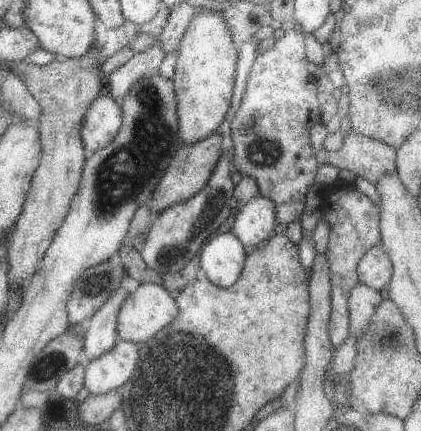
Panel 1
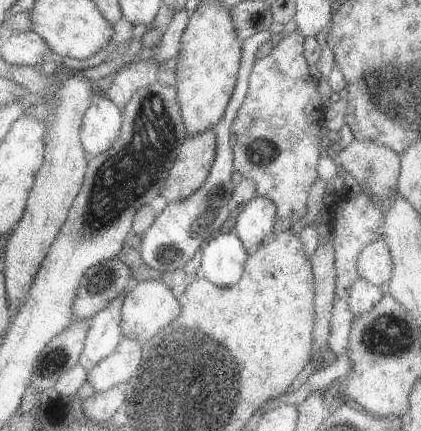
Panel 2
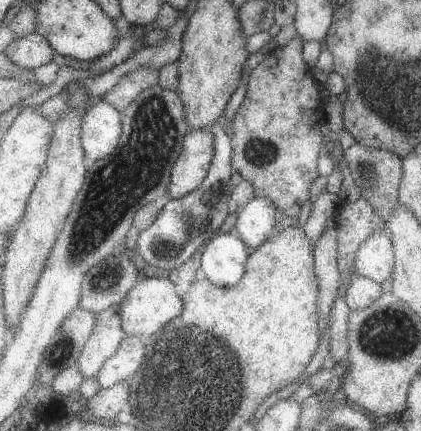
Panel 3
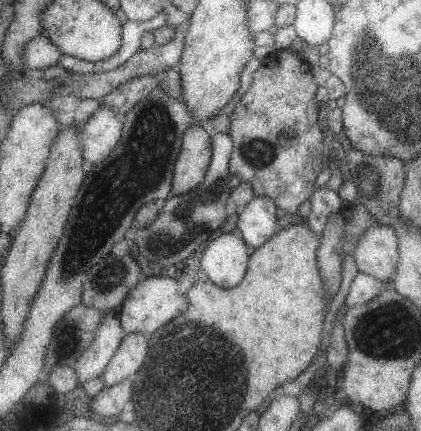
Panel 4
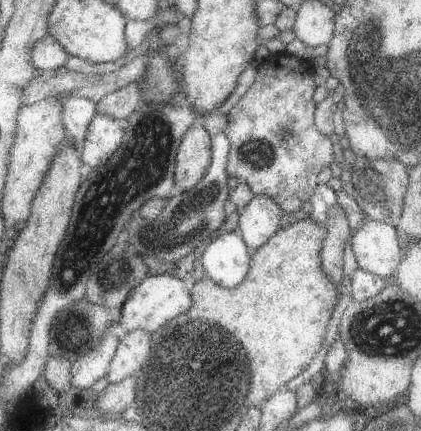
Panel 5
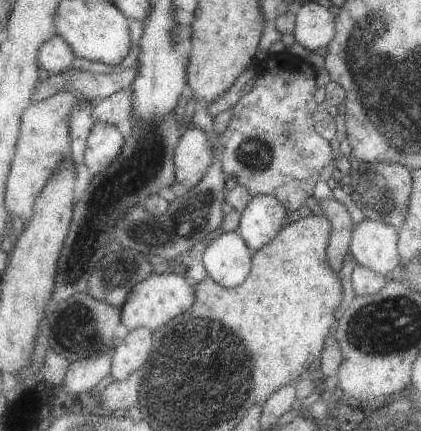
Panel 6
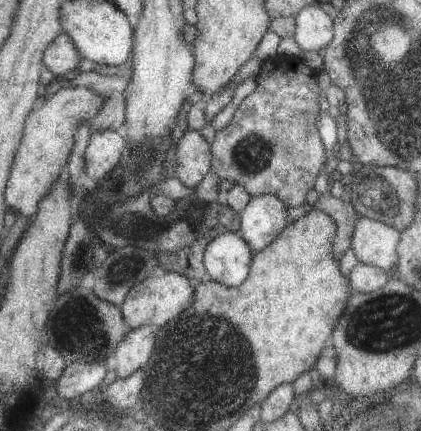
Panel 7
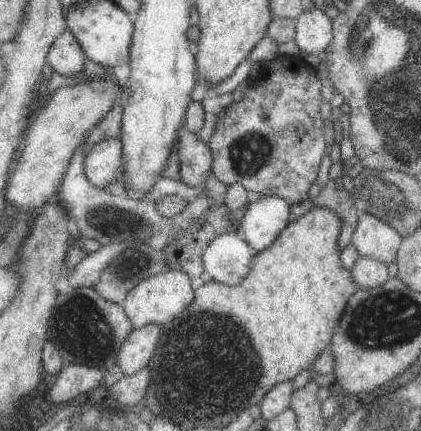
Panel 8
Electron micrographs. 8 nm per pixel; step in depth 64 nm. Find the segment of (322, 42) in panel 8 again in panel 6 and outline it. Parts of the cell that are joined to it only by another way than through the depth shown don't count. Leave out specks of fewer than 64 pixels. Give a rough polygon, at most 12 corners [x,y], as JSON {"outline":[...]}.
{"outline":[[315,2],[295,10],[295,44],[309,52],[335,36],[335,18]]}

